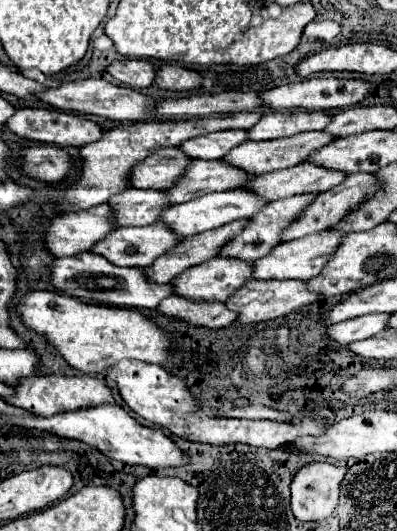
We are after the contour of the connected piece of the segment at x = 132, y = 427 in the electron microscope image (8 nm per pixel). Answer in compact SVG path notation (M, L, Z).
M117 404L87 408L87 410L71 412L71 414L57 414L57 416L49 416L49 418L41 418L41 416L23 418L23 422L17 422L17 424L27 426L27 428L39 428L39 430L57 434L61 438L81 440L81 442L97 448L111 460L119 460L123 464L139 464L139 466L157 470L157 468L169 468L169 466L185 466L187 462L191 462L189 454L179 450L179 446L169 436L165 436L159 428L141 426L135 418L131 418Z

